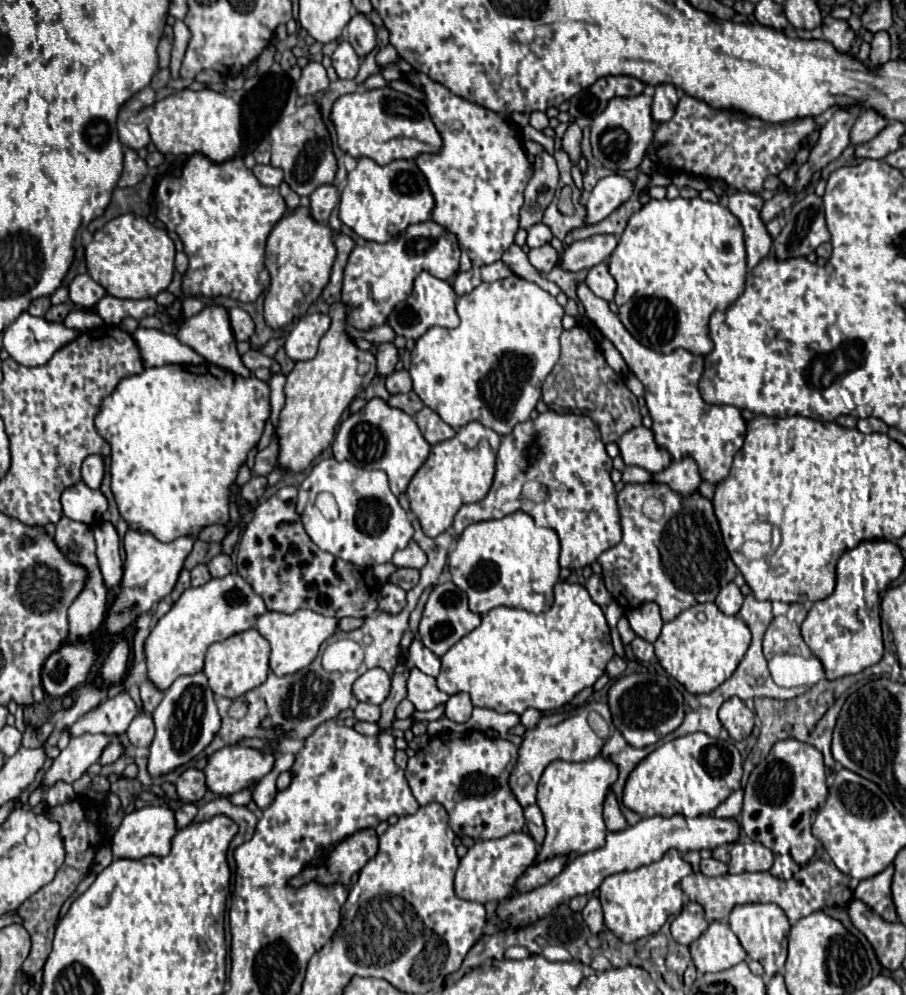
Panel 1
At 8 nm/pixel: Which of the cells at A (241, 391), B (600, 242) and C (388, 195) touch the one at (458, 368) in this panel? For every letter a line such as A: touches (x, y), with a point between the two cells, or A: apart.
A: apart
B: apart
C: apart

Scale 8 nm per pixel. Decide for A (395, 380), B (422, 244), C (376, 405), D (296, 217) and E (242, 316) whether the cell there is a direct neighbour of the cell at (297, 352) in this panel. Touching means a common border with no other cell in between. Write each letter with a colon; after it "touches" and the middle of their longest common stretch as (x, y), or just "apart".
A: apart
B: apart
C: apart
D: touches (298, 318)
E: apart

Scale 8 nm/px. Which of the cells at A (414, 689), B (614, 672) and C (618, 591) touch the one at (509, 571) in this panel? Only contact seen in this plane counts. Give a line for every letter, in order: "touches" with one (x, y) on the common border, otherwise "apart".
A: apart
B: apart
C: apart

